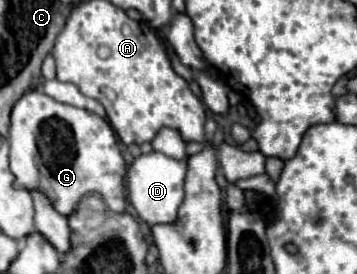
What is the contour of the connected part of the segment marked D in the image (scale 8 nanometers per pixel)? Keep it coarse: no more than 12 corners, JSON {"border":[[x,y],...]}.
{"border":[[136,157],[128,199],[148,225],[174,223],[186,161]]}

